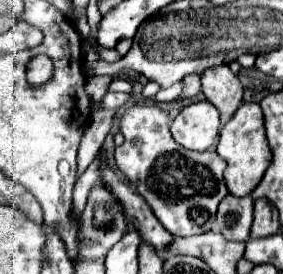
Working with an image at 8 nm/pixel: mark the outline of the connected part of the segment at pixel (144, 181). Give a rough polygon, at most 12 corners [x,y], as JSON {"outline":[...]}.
{"outline":[[129,105],[115,163],[173,237],[209,231],[225,161],[171,137],[169,113]]}

